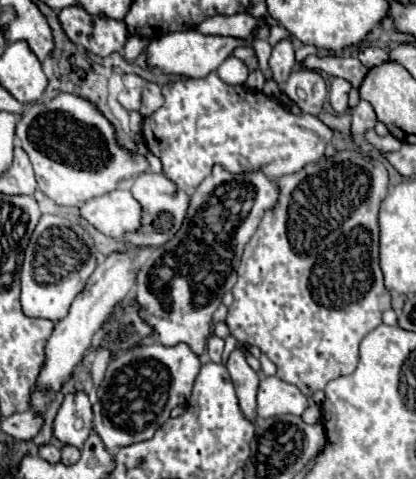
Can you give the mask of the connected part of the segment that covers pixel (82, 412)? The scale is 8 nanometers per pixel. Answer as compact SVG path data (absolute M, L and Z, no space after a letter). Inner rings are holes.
M86 392L68 394L54 418L54 438L60 444L82 448L92 430L92 404Z

